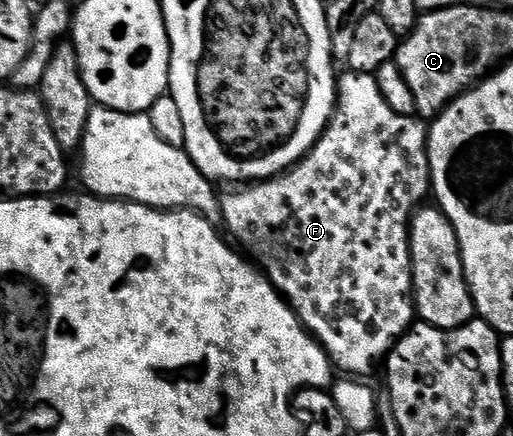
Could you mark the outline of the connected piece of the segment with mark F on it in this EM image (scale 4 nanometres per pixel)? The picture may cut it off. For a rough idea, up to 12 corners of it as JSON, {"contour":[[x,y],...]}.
{"contour":[[343,71],[222,224],[339,373],[416,320],[428,128]]}

